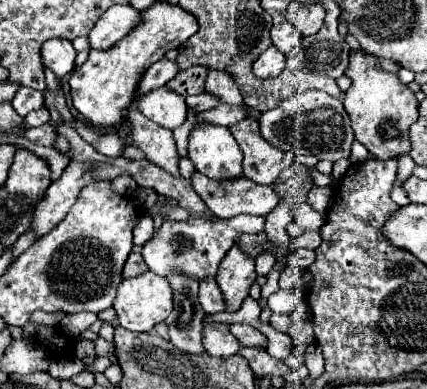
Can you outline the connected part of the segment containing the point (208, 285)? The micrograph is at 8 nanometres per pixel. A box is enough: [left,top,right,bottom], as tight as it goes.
[200,279,226,315]

